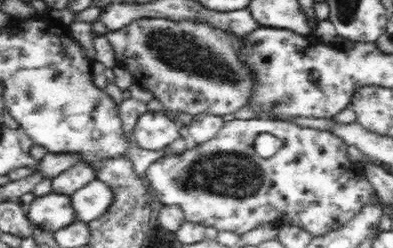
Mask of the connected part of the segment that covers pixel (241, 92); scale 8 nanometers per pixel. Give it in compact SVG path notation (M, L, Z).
M146 17L130 21L123 27L107 30L104 36L113 47L116 66L127 69L133 75L135 83L151 91L165 109L174 112L189 113L193 116L201 113L222 116L227 113L234 114L252 103L261 71L264 71L254 67L246 57L245 47L248 47L248 39L245 36L229 28L217 26L209 20Z

